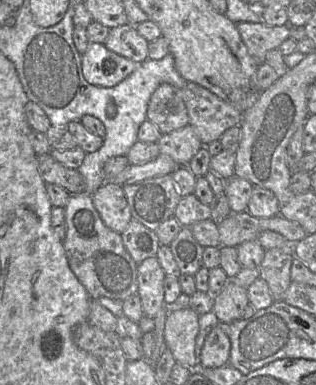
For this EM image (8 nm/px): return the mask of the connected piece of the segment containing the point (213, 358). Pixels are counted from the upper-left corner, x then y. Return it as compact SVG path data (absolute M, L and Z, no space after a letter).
M219 324L205 338L198 358L198 367L217 368L229 363L231 342L225 325Z

